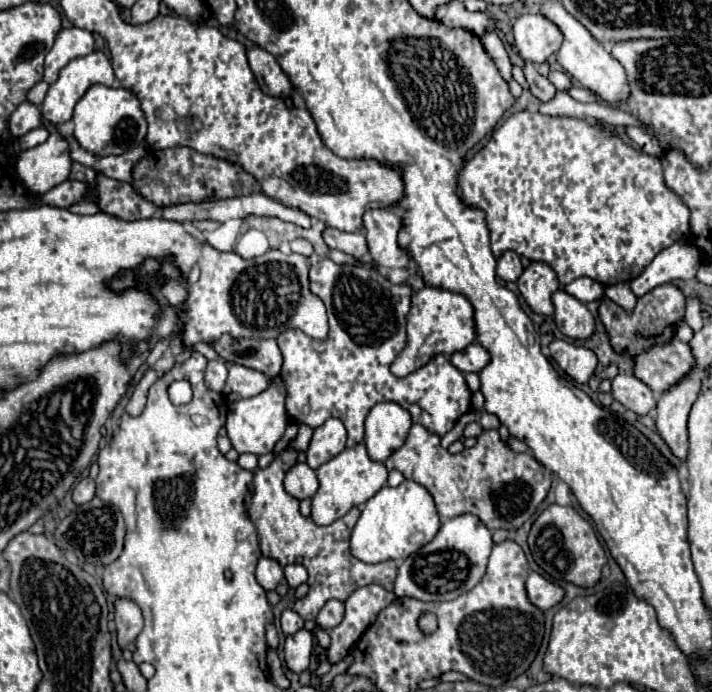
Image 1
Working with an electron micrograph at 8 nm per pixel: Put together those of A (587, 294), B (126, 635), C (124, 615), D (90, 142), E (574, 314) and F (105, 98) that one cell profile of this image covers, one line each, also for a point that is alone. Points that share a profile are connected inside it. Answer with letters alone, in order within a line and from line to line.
A
B C
D F
E

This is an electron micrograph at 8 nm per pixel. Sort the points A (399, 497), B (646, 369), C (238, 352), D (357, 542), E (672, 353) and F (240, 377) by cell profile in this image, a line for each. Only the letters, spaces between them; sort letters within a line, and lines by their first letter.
A D
B E
C
F

